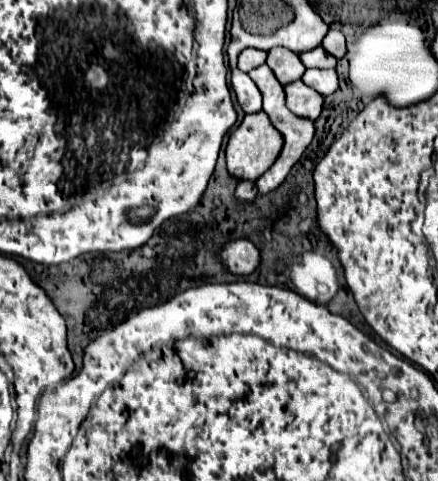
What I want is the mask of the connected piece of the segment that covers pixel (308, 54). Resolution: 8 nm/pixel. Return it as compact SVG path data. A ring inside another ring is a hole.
M321 45L311 49L311 51L305 51L299 55L303 65L305 67L315 67L315 69L331 69L331 67L337 67L337 59L331 57L331 53L327 53Z

